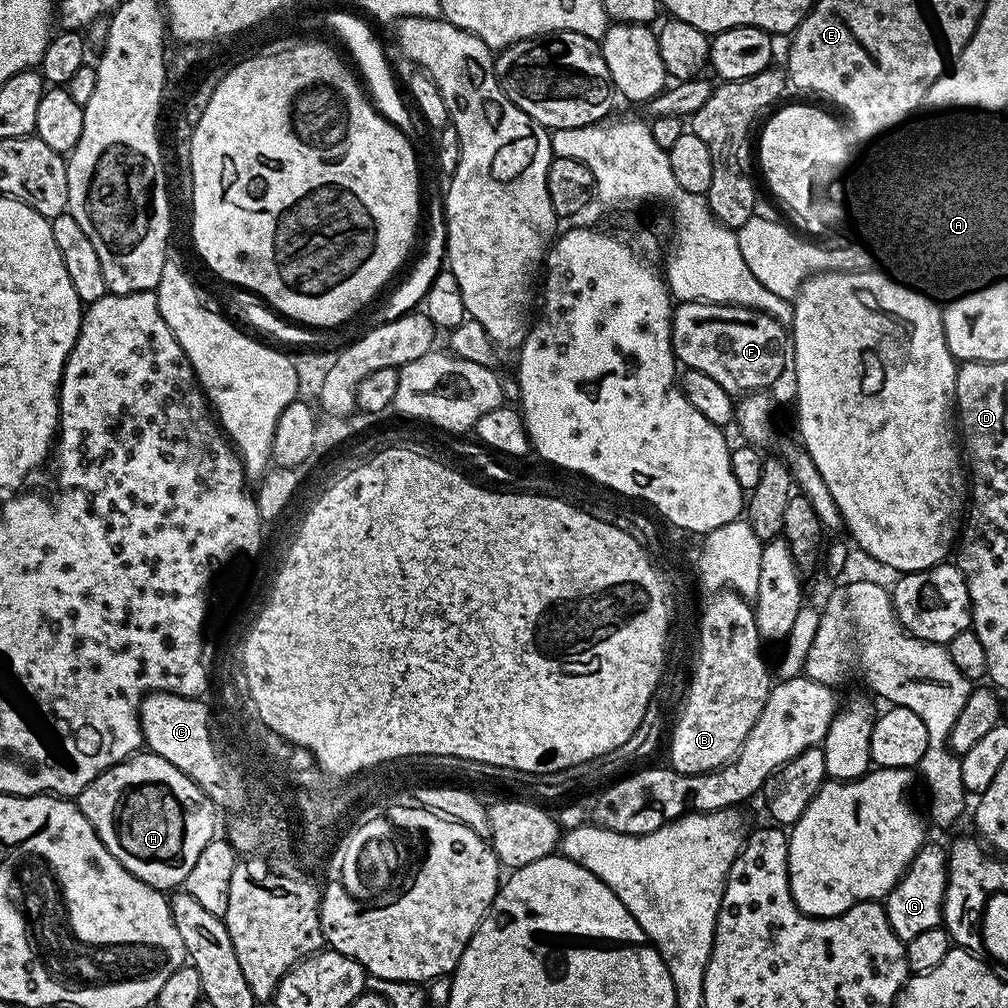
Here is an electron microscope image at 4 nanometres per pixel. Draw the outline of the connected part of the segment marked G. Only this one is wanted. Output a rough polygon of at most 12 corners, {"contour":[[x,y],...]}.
{"contour":[[926,842],[888,891],[900,940],[941,927],[948,853]]}

